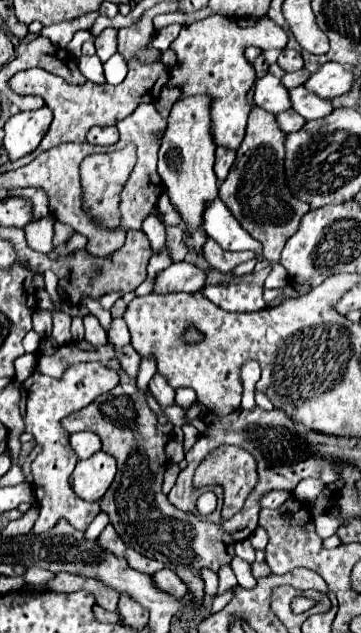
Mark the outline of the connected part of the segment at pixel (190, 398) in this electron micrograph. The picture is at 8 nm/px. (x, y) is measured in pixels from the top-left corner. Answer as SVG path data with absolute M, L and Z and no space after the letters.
M179 388L175 392L175 404L183 409L191 407L196 401L196 393L190 388Z

